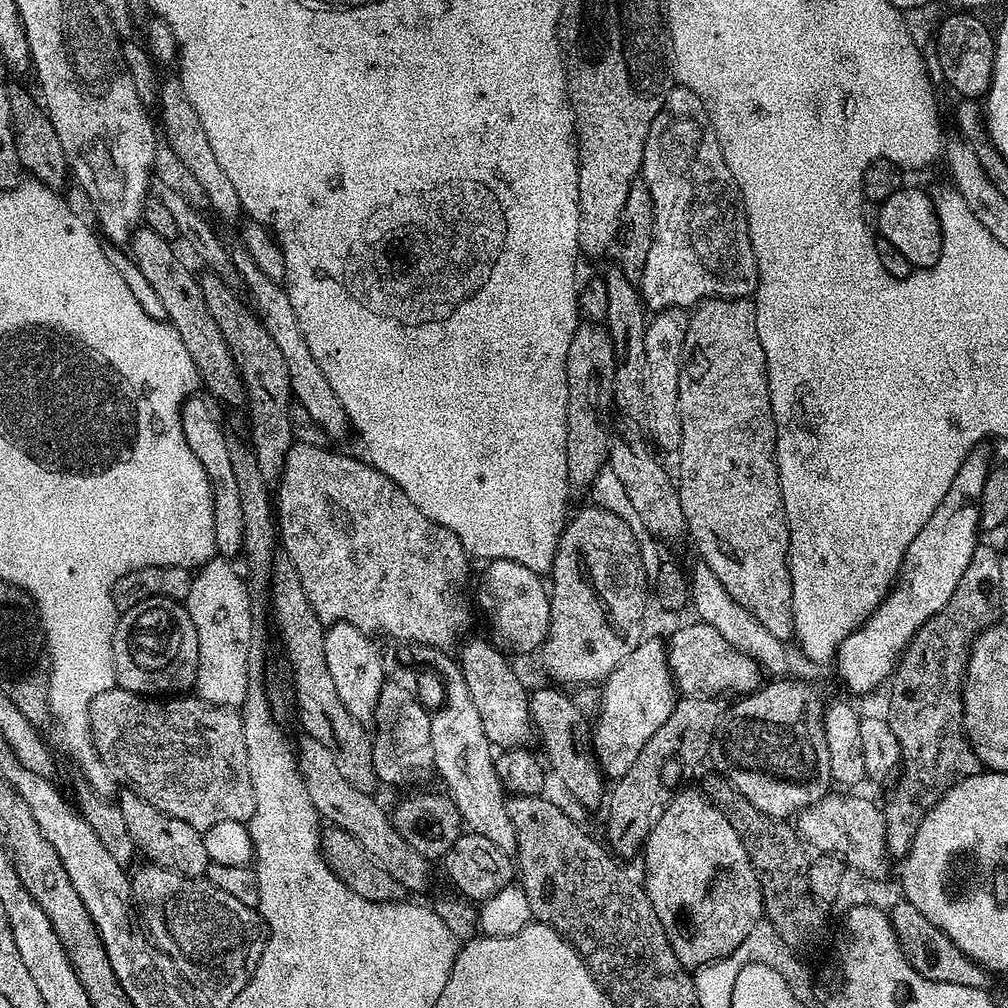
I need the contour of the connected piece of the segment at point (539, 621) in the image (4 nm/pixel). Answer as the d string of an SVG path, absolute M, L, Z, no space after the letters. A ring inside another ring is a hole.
M490 560L483 565L484 573L480 576L480 585L475 585L474 600L484 611L484 616L488 619L488 628L490 639L501 652L505 654L513 654L524 656L527 652L543 649L544 639L548 636L548 627L550 626L550 614L552 613L552 602L550 599L549 589L542 581L541 573L529 570L526 566L522 566L518 562L510 562L509 560Z

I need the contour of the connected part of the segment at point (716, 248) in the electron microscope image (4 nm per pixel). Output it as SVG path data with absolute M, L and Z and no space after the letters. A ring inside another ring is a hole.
M673 86L669 92L662 110L654 118L650 126L650 134L646 138L646 150L644 151L644 166L642 178L650 190L650 198L654 206L654 230L650 242L650 254L646 254L646 266L642 270L642 278L638 282L641 297L653 313L658 313L664 308L691 309L693 306L703 304L705 300L738 300L748 298L755 293L758 282L758 266L754 258L754 250L748 233L748 219L744 213L744 198L738 190L738 182L734 182L734 174L730 174L730 166L726 166L726 158L722 158L720 143L716 137L716 131L708 117L708 111L704 103L689 88Z

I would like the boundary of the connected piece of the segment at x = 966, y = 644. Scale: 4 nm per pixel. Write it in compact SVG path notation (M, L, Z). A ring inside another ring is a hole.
M977 543L974 555L970 557L970 566L966 566L962 578L958 578L958 586L954 586L954 592L950 594L950 602L946 602L946 606L942 606L942 610L938 610L938 614L934 614L934 618L927 620L914 634L891 677L892 693L888 696L886 719L898 738L898 746L902 746L904 762L902 779L891 789L892 797L888 805L883 805L882 811L888 850L897 858L907 853L924 816L952 789L952 785L981 771L980 759L964 732L964 676L968 673L968 659L976 637L985 628L993 627L1002 615L1000 595L1004 567L999 554L990 545Z

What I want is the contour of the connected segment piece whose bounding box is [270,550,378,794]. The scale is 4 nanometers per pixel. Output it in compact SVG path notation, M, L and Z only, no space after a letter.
M280 550L273 555L270 565L270 593L272 592L272 612L276 615L276 628L280 631L280 640L284 643L284 652L288 655L288 664L292 667L292 692L296 695L296 708L300 711L300 724L311 739L322 742L335 754L338 770L342 770L342 778L350 782L358 790L369 794L378 788L376 771L372 765L372 738L369 729L342 706L342 698L338 698L338 689L330 678L330 670L326 666L326 642L324 641L325 624L314 614L310 606L310 598L306 598L306 590L302 590L302 578L298 578L298 570L288 553Z

